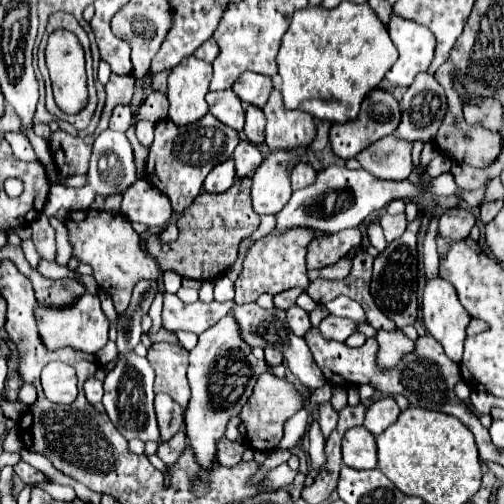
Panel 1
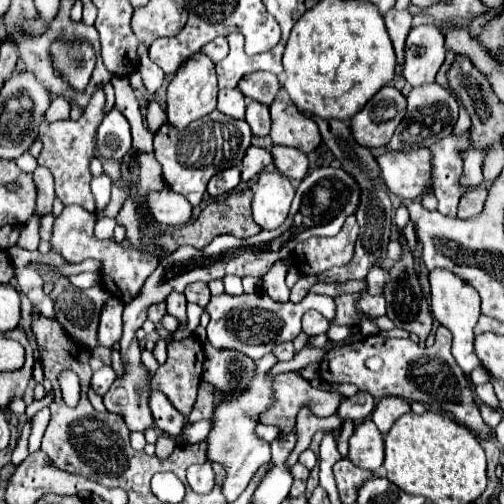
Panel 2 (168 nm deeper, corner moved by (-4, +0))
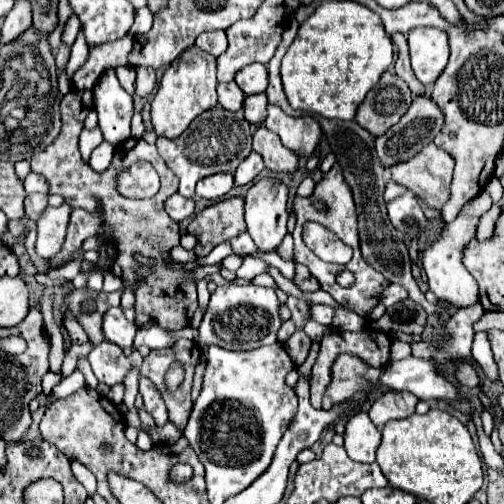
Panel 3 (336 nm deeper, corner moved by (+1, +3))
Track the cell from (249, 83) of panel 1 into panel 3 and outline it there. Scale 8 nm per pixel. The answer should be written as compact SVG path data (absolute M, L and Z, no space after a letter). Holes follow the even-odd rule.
M248 64L244 66L238 76L236 76L236 84L244 90L244 94L258 94L264 92L268 86L268 70L264 64Z

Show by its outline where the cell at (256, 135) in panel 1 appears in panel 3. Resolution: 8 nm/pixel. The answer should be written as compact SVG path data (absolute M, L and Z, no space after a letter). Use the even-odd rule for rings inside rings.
M254 94L254 96L246 96L244 100L244 118L250 124L262 124L266 118L266 94Z

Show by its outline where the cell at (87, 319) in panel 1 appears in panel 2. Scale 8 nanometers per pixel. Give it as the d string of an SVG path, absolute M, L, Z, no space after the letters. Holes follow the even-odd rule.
M111 297L103 309L101 309L101 317L99 317L99 329L97 329L97 341L103 347L113 347L119 337L121 337L121 313L123 313L123 305L117 297Z

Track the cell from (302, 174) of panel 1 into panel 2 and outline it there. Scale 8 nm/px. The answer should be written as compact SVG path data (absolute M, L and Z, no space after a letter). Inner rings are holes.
M273 147L273 159L277 169L291 181L301 181L309 171L309 159L299 149Z

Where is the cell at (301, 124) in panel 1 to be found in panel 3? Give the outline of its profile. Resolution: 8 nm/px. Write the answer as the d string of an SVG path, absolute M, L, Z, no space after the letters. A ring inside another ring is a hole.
M270 104L268 106L268 118L266 118L266 128L276 132L282 140L282 144L288 150L294 150L298 156L312 156L316 150L320 138L322 138L322 128L312 116L300 116L292 118L286 116L278 106Z

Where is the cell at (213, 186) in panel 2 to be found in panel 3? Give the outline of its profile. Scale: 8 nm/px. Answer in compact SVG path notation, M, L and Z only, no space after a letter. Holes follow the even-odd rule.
M222 172L222 174L212 174L212 176L202 178L202 182L198 182L198 186L196 186L196 194L202 198L218 200L218 198L226 196L232 188L234 188L232 174Z

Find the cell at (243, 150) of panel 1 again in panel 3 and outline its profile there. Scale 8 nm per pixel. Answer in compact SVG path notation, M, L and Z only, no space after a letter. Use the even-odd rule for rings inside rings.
M252 152L236 170L234 174L234 182L236 186L244 186L244 184L250 184L252 180L256 180L256 176L262 172L264 164L262 164L262 156Z

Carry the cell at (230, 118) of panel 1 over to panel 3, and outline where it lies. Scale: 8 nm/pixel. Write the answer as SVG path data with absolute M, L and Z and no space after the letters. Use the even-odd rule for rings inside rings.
M222 82L222 84L218 84L218 104L224 110L238 112L242 108L242 104L244 104L244 98L246 98L246 94L238 88L236 82Z

